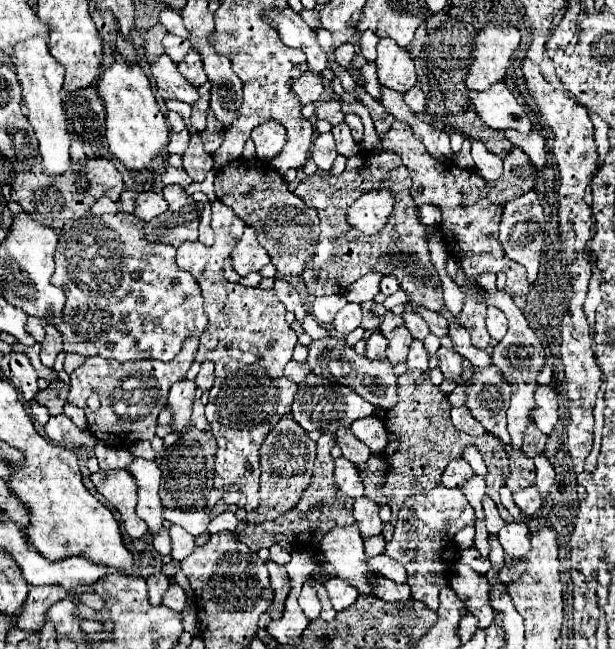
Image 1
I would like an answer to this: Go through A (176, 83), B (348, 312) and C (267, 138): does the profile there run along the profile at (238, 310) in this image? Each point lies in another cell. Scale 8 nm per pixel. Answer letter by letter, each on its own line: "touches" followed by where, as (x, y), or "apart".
A: apart
B: apart
C: apart

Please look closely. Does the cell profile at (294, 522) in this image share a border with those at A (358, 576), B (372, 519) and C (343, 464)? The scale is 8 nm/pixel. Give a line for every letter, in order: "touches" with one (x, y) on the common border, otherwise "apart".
A: touches (341, 526)
B: touches (352, 511)
C: touches (337, 485)

